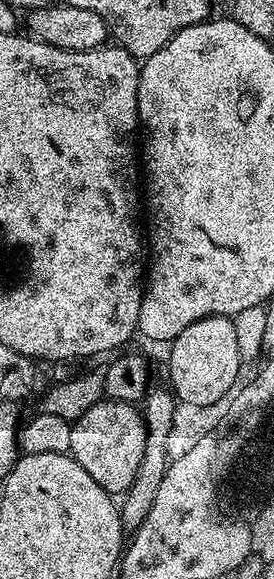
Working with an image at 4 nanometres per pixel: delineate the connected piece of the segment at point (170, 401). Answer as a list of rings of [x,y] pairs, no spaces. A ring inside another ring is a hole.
[[[150,386],[144,395],[143,418],[145,420],[146,434],[143,460],[140,461],[139,472],[136,474],[135,481],[122,498],[119,507],[124,530],[134,531],[143,523],[147,513],[151,511],[152,502],[155,501],[156,494],[159,493],[159,484],[163,481],[163,473],[166,472],[169,464],[167,443],[171,436],[172,425],[178,418],[177,407],[179,408],[178,400],[168,386]]]

